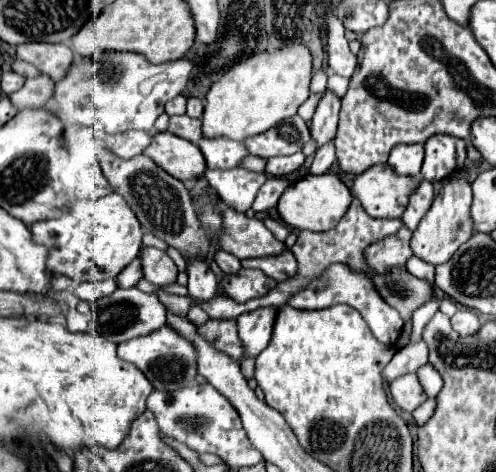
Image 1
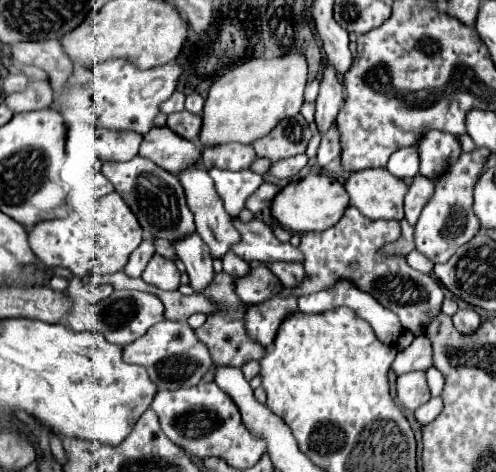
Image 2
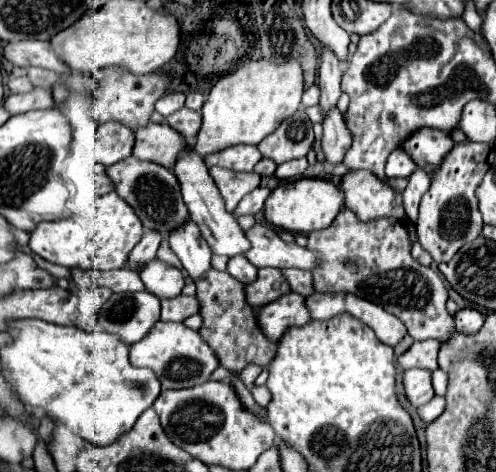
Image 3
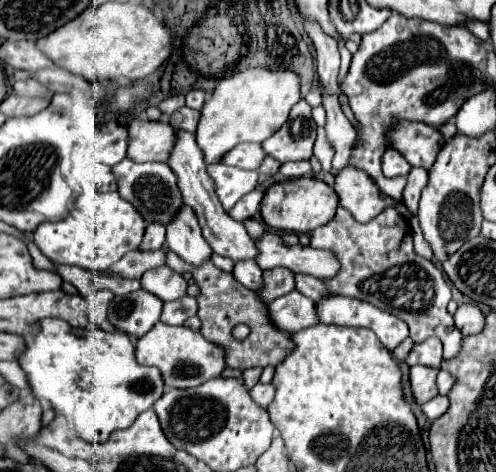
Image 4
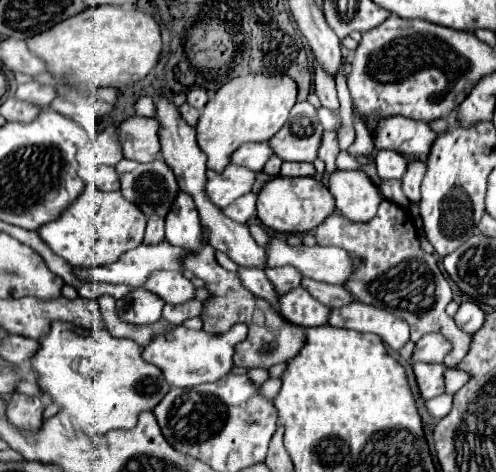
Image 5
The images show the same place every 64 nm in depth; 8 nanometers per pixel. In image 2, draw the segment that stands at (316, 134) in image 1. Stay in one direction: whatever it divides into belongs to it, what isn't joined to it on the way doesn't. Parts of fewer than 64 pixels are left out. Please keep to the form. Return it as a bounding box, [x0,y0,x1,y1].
[314,66,342,134]

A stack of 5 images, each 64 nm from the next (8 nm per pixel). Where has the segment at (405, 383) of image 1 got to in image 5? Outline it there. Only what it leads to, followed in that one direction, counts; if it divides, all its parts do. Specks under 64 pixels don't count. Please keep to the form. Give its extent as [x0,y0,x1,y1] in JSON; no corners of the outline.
[414,364,444,400]

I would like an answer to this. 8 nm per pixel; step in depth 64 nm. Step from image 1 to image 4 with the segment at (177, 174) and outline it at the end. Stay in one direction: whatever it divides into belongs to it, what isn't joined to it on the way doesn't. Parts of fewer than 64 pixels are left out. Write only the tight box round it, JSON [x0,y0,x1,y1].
[128,118,176,162]

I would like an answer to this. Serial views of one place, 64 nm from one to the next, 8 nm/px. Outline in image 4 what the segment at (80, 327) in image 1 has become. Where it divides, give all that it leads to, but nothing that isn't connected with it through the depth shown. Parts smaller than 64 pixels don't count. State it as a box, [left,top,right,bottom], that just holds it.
[108,290,162,338]

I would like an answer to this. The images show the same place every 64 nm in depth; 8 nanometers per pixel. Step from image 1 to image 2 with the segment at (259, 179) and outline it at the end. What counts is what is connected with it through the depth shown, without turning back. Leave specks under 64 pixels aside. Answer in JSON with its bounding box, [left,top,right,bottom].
[208,168,264,216]

